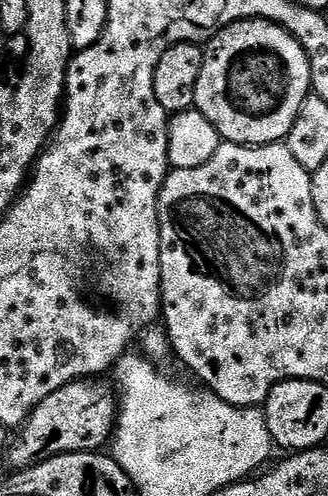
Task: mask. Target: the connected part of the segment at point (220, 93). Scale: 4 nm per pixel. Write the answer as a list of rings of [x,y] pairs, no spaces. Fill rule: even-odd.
[[[239,20],[236,24],[220,28],[206,41],[194,107],[205,114],[213,126],[217,126],[220,137],[226,143],[277,144],[286,141],[301,110],[301,102],[305,102],[311,91],[311,62],[291,33],[271,20]]]

